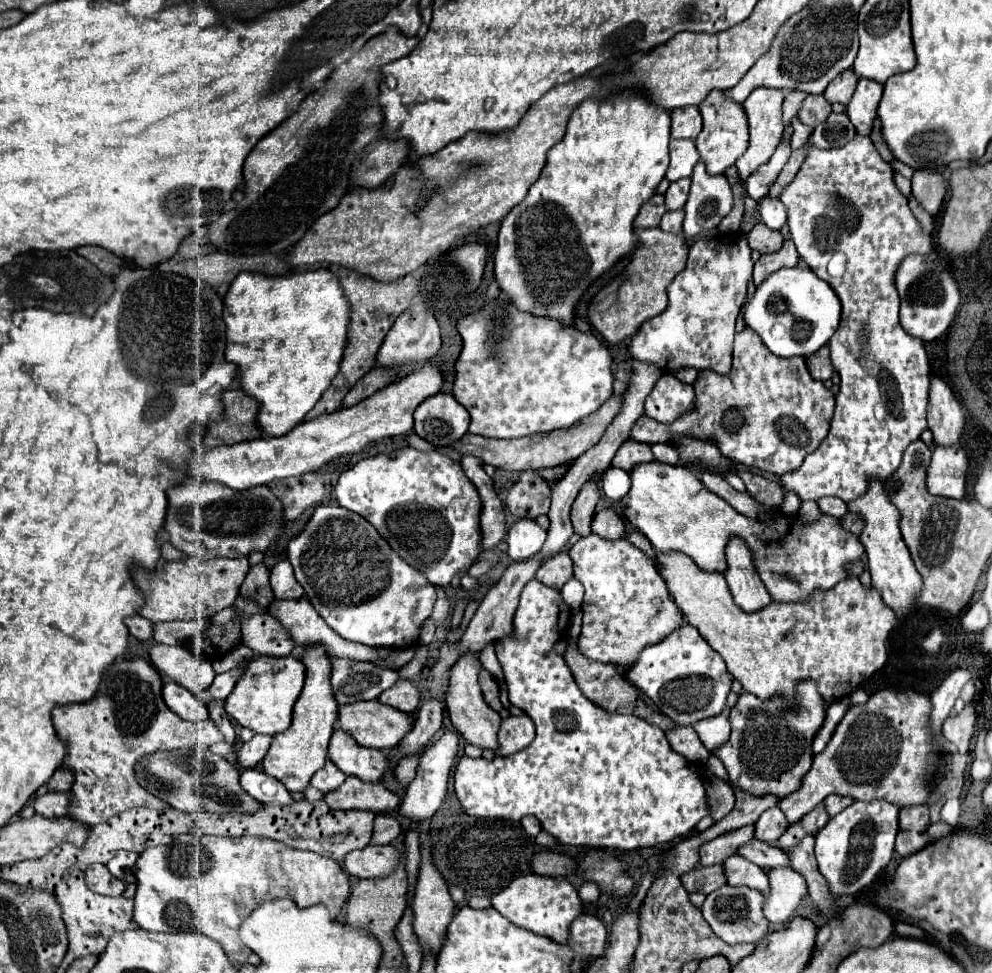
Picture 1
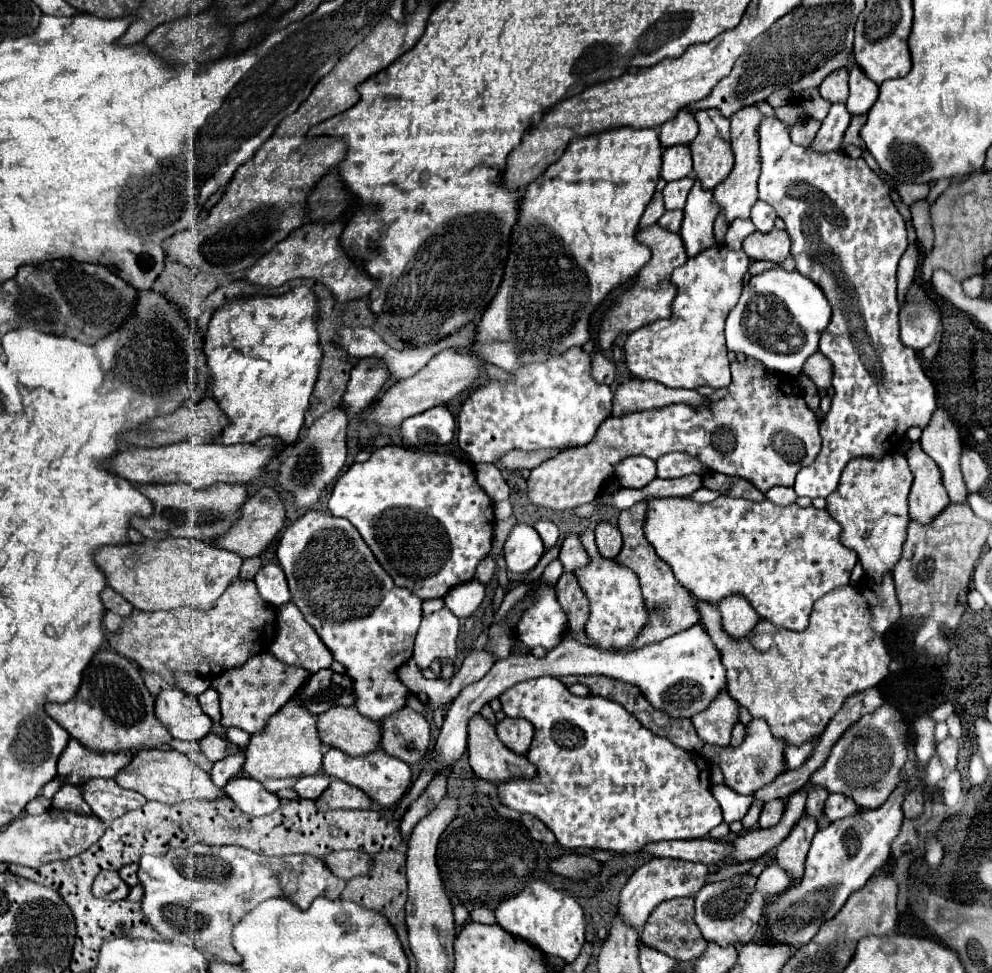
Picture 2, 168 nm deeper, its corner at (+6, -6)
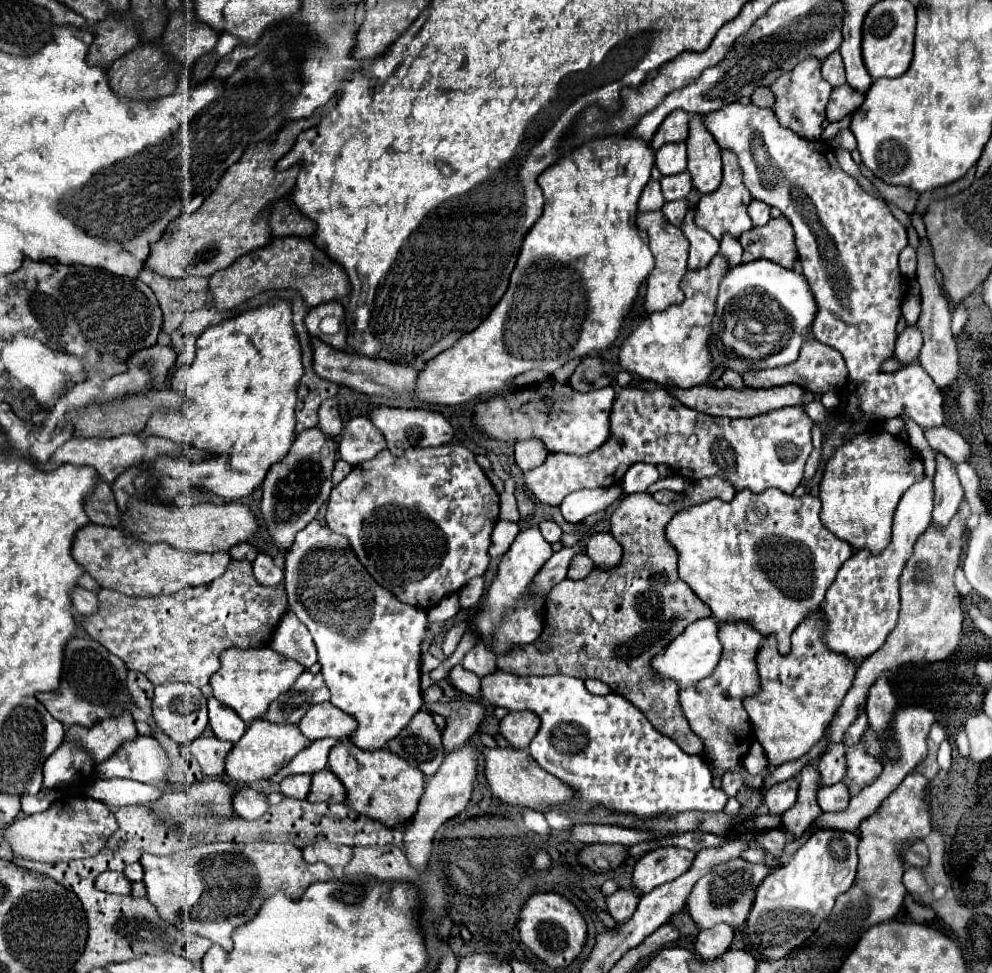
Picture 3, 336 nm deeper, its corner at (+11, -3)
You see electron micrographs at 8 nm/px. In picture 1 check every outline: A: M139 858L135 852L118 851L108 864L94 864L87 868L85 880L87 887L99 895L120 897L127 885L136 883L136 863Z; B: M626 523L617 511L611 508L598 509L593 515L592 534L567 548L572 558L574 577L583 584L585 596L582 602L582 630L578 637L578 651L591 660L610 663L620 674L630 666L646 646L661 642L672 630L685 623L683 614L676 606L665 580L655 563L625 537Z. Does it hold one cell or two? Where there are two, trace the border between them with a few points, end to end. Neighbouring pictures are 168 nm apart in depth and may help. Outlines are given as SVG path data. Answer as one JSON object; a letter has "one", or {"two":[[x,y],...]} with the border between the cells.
{"A":{"two":[[106,864],[108,871],[112,875],[119,877],[127,884]]},"B":{"two":[[592,534],[596,533],[600,537],[612,540],[624,537]]}}

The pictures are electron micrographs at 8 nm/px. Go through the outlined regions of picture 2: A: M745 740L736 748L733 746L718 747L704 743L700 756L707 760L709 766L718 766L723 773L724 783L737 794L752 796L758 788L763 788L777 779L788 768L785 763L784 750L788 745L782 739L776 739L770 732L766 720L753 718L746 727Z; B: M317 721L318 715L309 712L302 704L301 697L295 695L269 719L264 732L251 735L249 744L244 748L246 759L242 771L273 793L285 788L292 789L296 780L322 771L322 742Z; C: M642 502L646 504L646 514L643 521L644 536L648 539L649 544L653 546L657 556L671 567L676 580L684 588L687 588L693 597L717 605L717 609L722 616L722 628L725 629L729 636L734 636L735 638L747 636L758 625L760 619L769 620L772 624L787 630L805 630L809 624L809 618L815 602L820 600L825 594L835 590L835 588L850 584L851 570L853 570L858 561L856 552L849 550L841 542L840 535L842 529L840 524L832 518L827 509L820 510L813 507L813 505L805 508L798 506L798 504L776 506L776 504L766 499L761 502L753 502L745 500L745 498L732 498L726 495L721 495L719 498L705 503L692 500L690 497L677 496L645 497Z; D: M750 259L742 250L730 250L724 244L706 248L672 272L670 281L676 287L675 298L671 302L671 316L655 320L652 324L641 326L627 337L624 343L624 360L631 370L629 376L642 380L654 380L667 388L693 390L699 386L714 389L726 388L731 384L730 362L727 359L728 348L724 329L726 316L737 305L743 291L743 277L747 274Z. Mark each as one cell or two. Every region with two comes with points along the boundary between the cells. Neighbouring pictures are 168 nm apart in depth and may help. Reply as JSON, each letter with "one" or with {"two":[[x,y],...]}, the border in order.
{"A":"one","B":"one","C":{"two":[[716,604],[729,594],[741,594],[760,618]]},"D":"one"}

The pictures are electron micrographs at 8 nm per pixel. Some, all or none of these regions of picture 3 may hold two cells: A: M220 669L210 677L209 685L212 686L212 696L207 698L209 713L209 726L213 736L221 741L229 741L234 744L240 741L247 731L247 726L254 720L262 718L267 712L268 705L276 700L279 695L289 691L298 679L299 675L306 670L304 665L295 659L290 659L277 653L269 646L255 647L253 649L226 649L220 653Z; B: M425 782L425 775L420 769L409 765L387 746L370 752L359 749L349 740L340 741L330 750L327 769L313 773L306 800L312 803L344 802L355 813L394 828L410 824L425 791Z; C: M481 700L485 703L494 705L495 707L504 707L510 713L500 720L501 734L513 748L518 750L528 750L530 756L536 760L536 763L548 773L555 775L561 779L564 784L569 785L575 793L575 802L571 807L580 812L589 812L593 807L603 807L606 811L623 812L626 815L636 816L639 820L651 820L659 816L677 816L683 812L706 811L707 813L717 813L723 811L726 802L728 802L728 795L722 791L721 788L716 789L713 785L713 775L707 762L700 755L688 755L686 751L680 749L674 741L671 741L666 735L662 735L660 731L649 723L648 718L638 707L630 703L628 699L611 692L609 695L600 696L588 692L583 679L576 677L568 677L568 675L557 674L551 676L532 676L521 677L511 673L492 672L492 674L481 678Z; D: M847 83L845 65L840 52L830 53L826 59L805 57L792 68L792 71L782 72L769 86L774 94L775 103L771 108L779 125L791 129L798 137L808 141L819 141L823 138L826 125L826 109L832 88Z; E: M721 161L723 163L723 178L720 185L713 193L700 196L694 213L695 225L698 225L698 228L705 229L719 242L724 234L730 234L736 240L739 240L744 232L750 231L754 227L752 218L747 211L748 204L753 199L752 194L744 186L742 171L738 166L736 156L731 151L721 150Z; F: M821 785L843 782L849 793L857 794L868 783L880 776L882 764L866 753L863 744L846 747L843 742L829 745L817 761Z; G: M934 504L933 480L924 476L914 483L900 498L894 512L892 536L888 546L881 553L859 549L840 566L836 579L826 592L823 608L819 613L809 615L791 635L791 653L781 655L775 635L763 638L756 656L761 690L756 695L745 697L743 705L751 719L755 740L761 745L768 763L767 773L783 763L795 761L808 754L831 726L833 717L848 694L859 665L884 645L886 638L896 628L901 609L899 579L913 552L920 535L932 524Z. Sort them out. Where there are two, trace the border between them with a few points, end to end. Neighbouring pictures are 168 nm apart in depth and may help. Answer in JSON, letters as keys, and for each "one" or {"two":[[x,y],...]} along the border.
{"A":{"two":[[212,696],[221,703],[226,704],[247,724]]},"B":{"two":[[328,767],[344,788],[344,801]]},"C":{"two":[[510,712],[512,710],[529,709],[540,720],[539,729],[526,747],[527,749]]},"D":{"two":[[821,60],[820,74],[832,87]]},"E":"one","F":{"two":[[847,747],[845,749],[846,771],[843,781]]},"G":{"two":[[821,609],[823,642],[833,652],[843,655],[857,667]]}}

